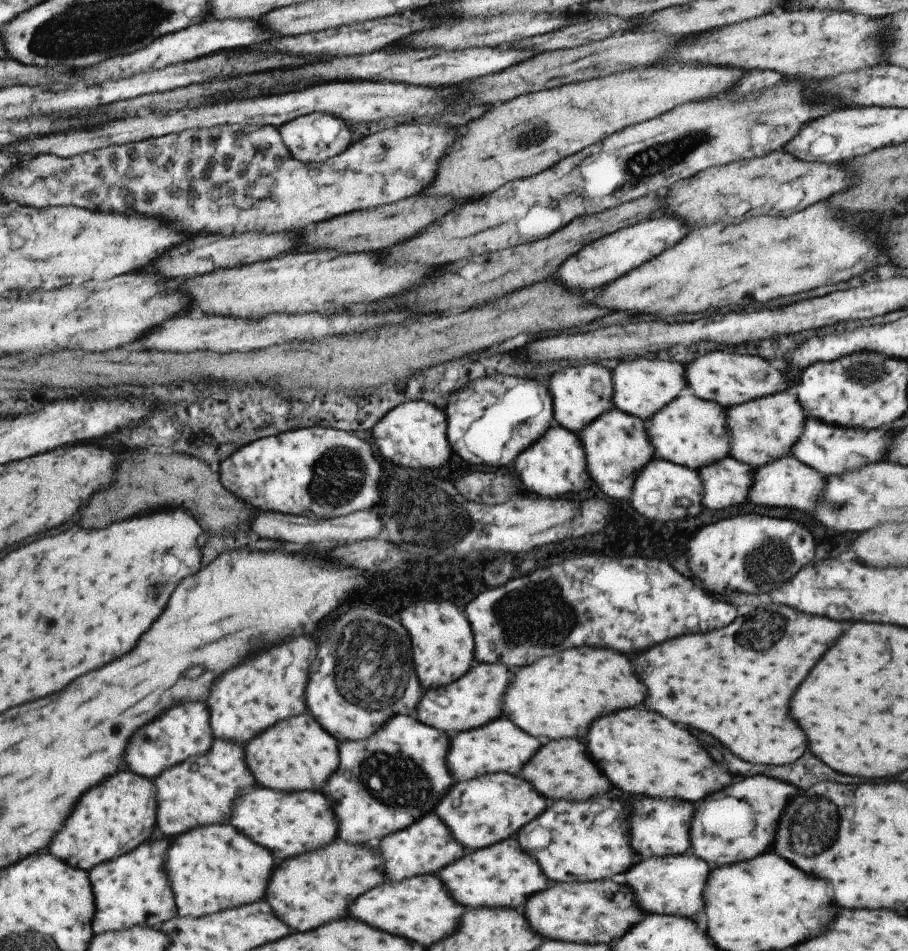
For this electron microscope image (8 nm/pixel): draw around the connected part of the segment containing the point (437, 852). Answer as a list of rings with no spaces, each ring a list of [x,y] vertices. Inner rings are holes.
[[[428,813],[419,818],[403,831],[384,837],[378,844],[386,870],[385,878],[390,881],[401,881],[418,875],[436,875],[466,854],[467,850],[450,832],[448,825],[435,813]]]

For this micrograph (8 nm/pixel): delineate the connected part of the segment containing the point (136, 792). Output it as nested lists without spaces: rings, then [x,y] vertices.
[[[122,770],[112,780],[88,790],[76,812],[72,812],[68,824],[60,834],[54,836],[50,854],[58,856],[72,868],[90,872],[91,868],[109,860],[114,860],[124,853],[129,853],[136,846],[148,840],[156,826],[156,789],[152,780],[138,776],[130,770]]]

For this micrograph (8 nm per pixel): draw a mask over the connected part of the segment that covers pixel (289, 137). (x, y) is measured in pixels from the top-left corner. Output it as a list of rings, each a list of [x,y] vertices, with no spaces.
[[[313,112],[283,124],[278,130],[289,154],[306,164],[320,162],[320,160],[324,162],[350,146],[350,130],[348,130],[346,122],[336,116],[330,116],[330,114],[320,116],[320,112]]]

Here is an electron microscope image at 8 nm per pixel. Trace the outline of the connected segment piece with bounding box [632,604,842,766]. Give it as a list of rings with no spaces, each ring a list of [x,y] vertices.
[[[778,604],[778,610],[754,610],[754,616],[740,616],[736,618],[730,626],[722,628],[722,630],[714,630],[714,632],[704,632],[704,634],[686,634],[674,640],[668,640],[664,644],[658,644],[656,648],[650,648],[646,652],[642,652],[632,666],[636,668],[636,674],[640,676],[642,682],[646,682],[646,688],[650,692],[648,698],[648,708],[660,712],[662,716],[666,716],[668,720],[672,720],[674,724],[680,724],[682,728],[690,726],[690,728],[700,728],[708,734],[712,734],[714,738],[718,738],[726,748],[730,748],[730,752],[734,752],[738,758],[748,760],[748,762],[756,762],[760,765],[782,766],[796,762],[804,752],[806,752],[806,734],[802,732],[802,728],[792,720],[790,716],[790,698],[796,692],[796,688],[802,684],[802,680],[806,678],[806,674],[812,670],[812,666],[824,656],[824,652],[840,638],[842,634],[842,624],[838,620],[830,620],[828,616],[814,616],[814,614],[806,614],[806,612],[798,612],[796,608],[788,608],[784,604]]]

